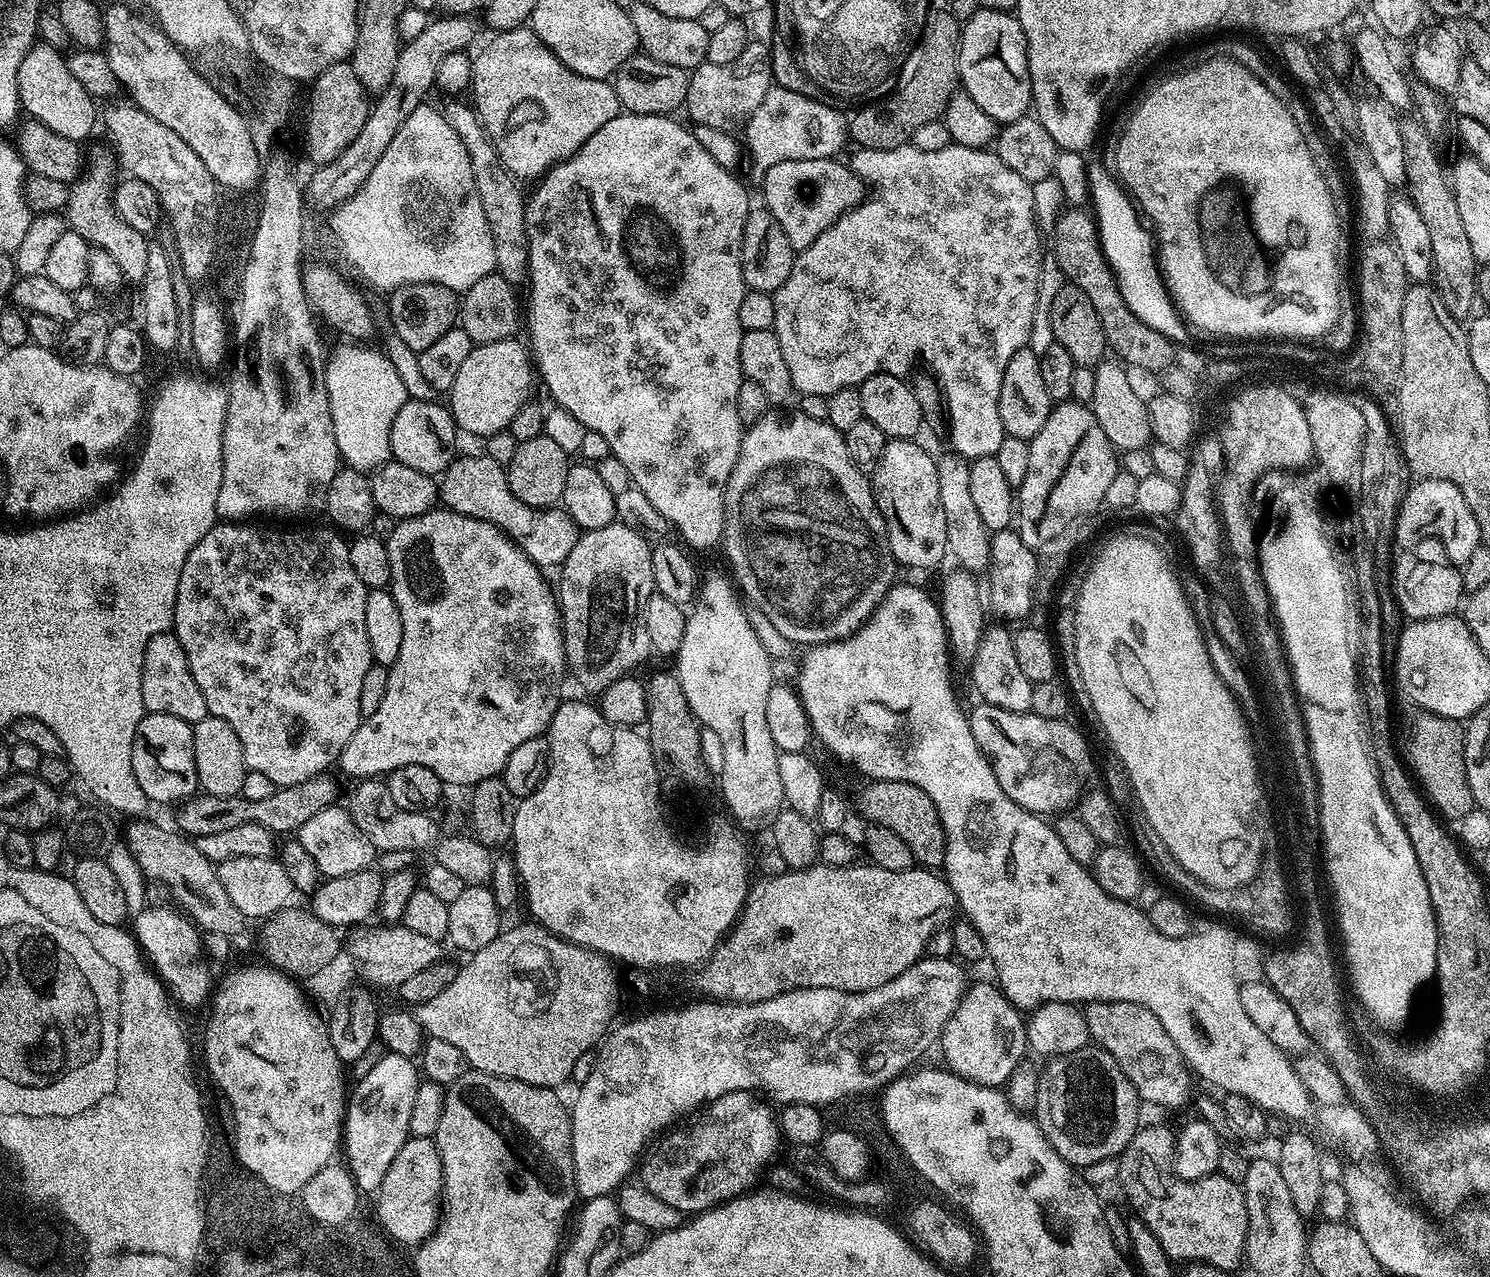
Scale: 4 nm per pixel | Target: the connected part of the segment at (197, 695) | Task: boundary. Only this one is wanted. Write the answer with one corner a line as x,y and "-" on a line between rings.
173,631
156,634
147,642
143,655
142,702
147,713
172,714
191,725
208,716
206,700
190,674
185,650

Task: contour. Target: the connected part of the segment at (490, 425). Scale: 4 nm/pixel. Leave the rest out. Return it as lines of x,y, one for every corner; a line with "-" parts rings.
513,338
475,345
470,358
462,362
458,378
454,378
454,386
450,390
450,411
456,419
457,429
470,430
471,433
484,437
498,434
507,429
514,414
518,414
518,410
529,403
534,364
530,359
529,349
525,345
524,349
518,341
519,339

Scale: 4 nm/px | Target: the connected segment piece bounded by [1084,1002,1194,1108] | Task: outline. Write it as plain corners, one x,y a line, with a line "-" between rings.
1098,1002
1084,1008
1084,1017
1091,1043
1106,1050
1114,1062
1130,1078
1134,1090
1145,1105
1157,1104
1160,1108
1180,1108
1192,1096
1193,1073
1174,1046
1162,1022
1134,1002

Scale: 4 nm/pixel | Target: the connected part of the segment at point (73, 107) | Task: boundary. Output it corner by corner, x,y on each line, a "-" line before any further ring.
36,44
27,49
24,53
22,66
18,66
18,78
16,85
20,90
20,107
31,119
42,122
54,130
54,134
62,134
62,138
70,138
77,142
84,142
84,139
92,132
92,127
98,124
98,104
92,99
82,85
75,80
74,74
70,74
68,61
65,53
60,53
52,44

